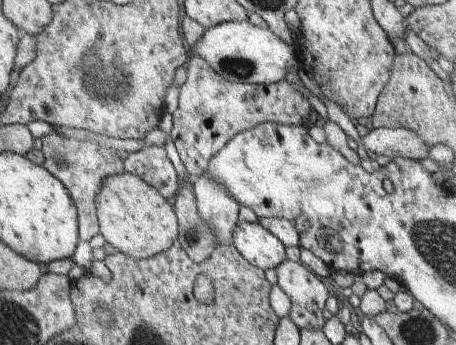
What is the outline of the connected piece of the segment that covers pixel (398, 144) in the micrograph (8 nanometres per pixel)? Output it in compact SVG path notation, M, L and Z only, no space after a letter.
M403 127L370 128L370 131L361 137L361 141L365 150L377 155L413 160L428 157L428 150L433 146L427 144L418 134Z

